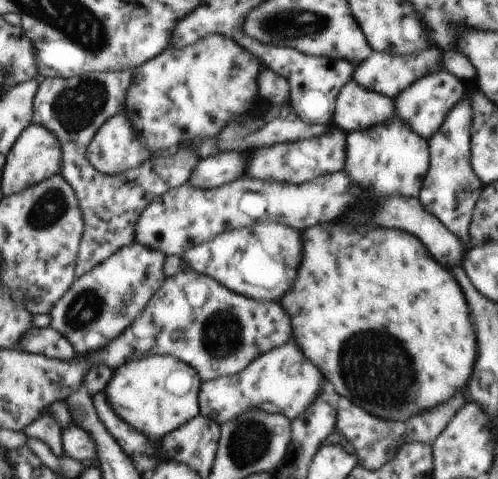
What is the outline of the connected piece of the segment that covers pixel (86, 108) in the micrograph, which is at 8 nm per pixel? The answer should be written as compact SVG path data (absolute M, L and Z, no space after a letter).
M92 71L77 77L39 78L39 87L33 98L33 123L47 128L61 146L61 173L75 190L79 207L83 216L83 235L79 246L75 275L89 273L94 267L102 264L121 248L127 247L135 240L134 229L141 212L155 199L166 194L170 189L189 182L191 174L201 158L191 149L187 142L180 143L170 151L168 156L152 156L139 167L129 168L117 175L107 175L97 171L87 159L88 143L94 138L96 131L108 118L125 110L125 92L131 86L133 72L128 71Z

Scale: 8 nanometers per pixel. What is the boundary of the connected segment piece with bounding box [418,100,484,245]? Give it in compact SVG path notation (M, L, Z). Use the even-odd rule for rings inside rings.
M468 100L460 102L447 114L440 132L430 138L430 168L420 190L420 202L428 212L432 212L450 232L460 236L464 244L468 242L468 226L472 222L472 210L482 194L482 182L470 166L470 130L472 130L472 110Z

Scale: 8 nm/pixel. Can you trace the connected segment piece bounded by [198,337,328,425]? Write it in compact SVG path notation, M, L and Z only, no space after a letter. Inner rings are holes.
M290 337L286 344L261 354L238 374L201 381L199 413L215 420L219 425L254 409L285 416L292 422L319 398L323 384L328 386L321 370Z

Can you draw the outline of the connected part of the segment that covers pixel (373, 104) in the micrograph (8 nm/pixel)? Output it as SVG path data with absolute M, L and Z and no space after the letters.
M348 80L338 94L334 124L346 132L352 132L370 128L372 124L382 124L394 112L395 102L391 98L364 90L354 80Z

